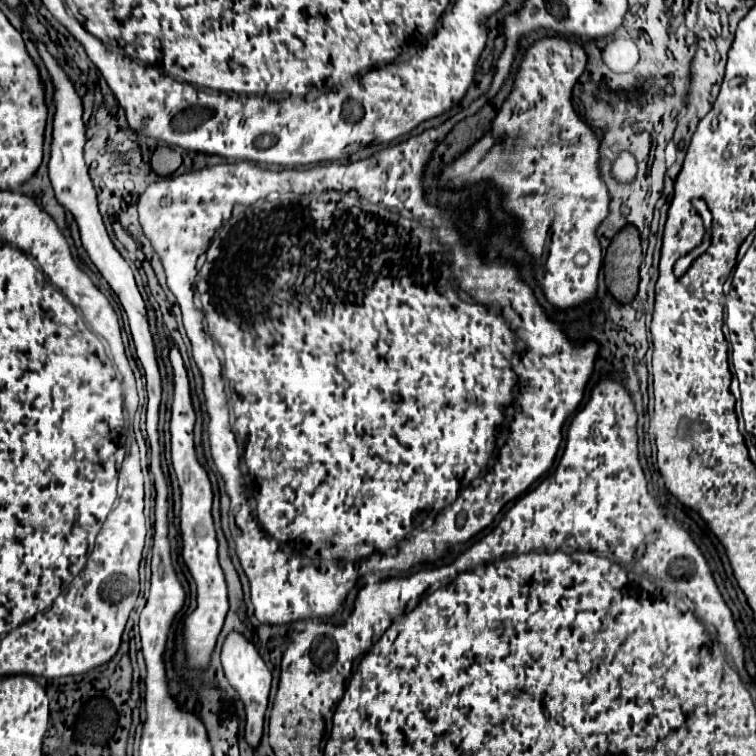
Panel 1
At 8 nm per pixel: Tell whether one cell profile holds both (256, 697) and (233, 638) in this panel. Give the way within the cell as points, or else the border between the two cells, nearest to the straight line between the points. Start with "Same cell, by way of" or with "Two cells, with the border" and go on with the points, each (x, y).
Same cell, by way of (253, 678)

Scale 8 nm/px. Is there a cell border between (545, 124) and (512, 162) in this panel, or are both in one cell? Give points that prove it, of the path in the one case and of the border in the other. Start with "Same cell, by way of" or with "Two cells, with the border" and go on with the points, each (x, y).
Same cell, by way of (527, 140)

